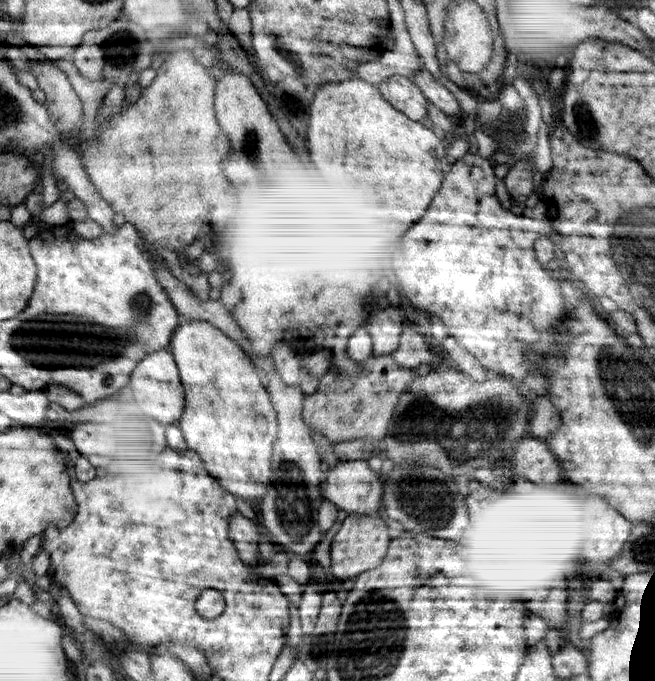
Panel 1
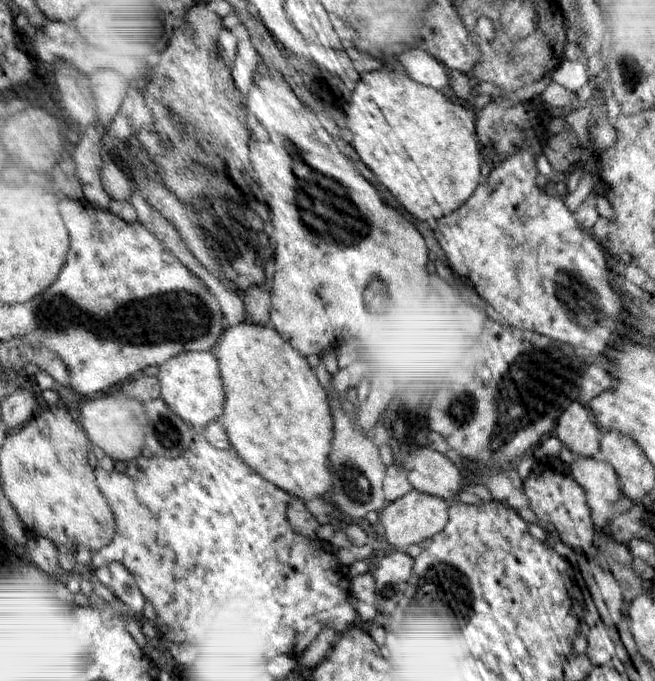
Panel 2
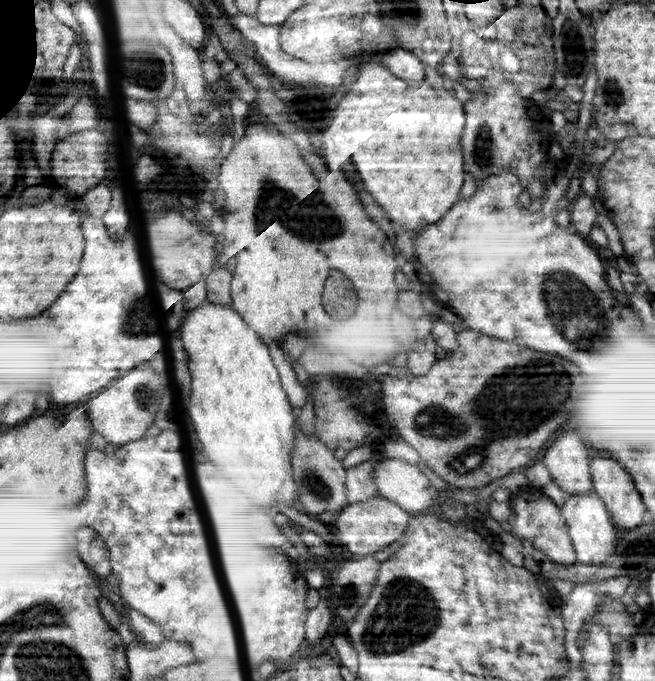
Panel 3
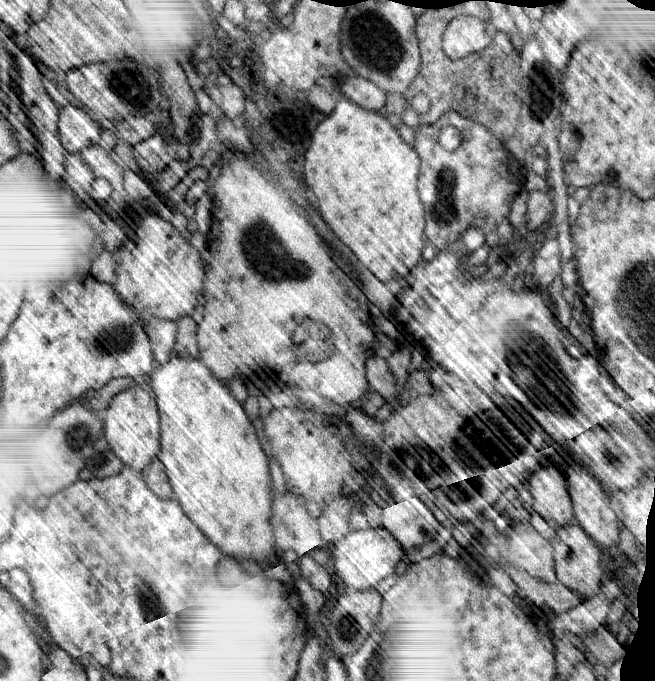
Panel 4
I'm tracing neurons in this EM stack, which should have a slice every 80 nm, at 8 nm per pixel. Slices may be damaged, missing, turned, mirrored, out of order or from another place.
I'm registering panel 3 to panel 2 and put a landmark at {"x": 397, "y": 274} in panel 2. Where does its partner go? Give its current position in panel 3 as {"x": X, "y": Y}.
{"x": 359, "y": 281}

